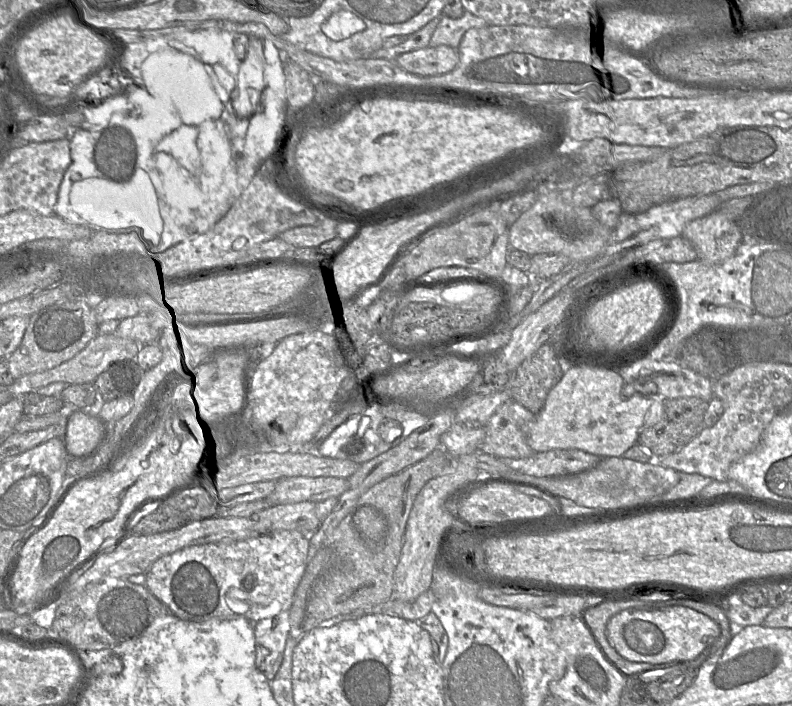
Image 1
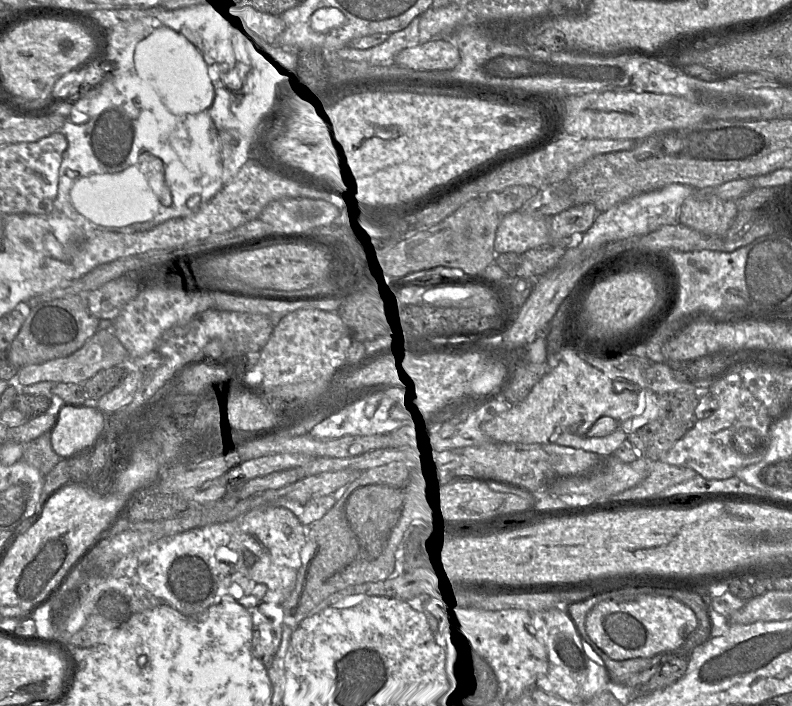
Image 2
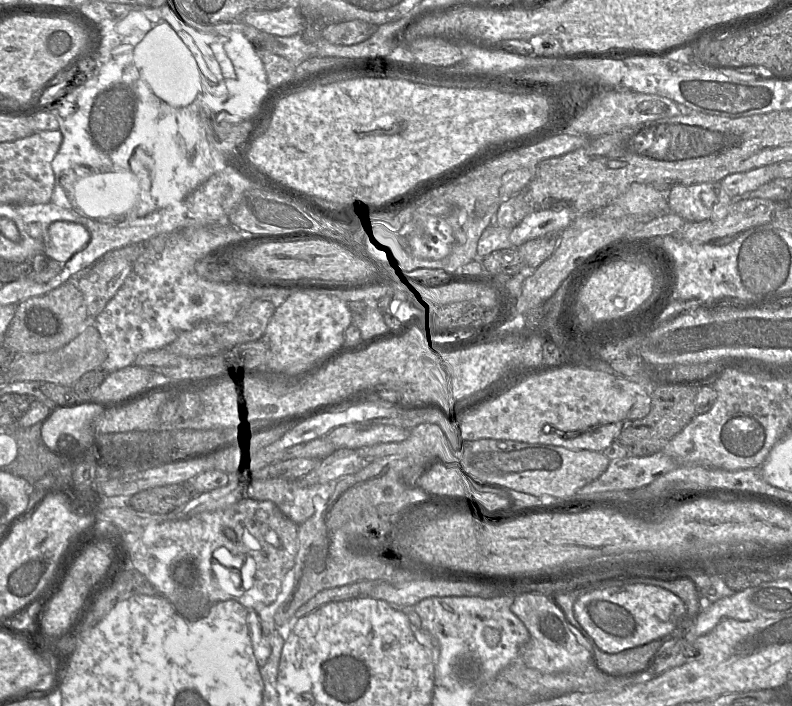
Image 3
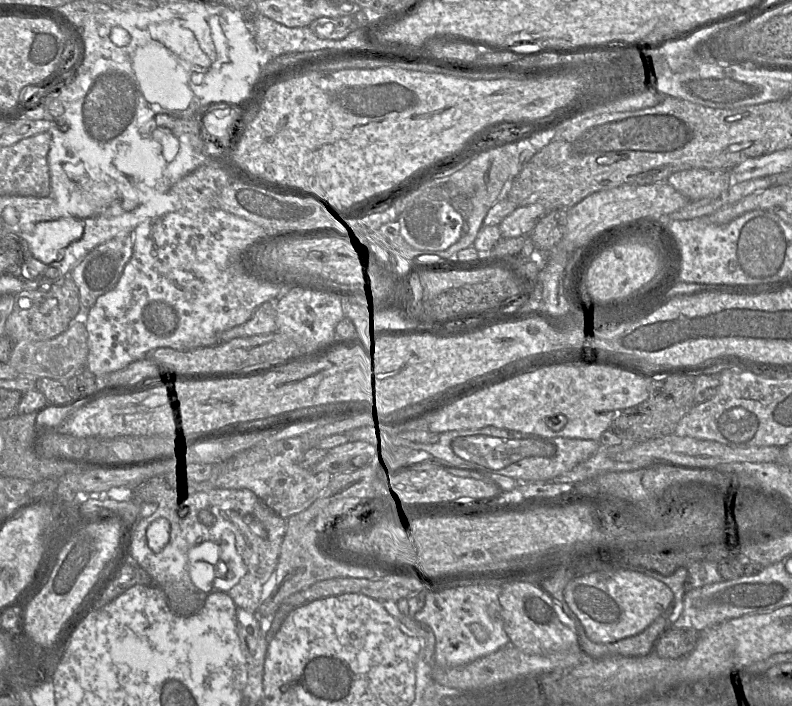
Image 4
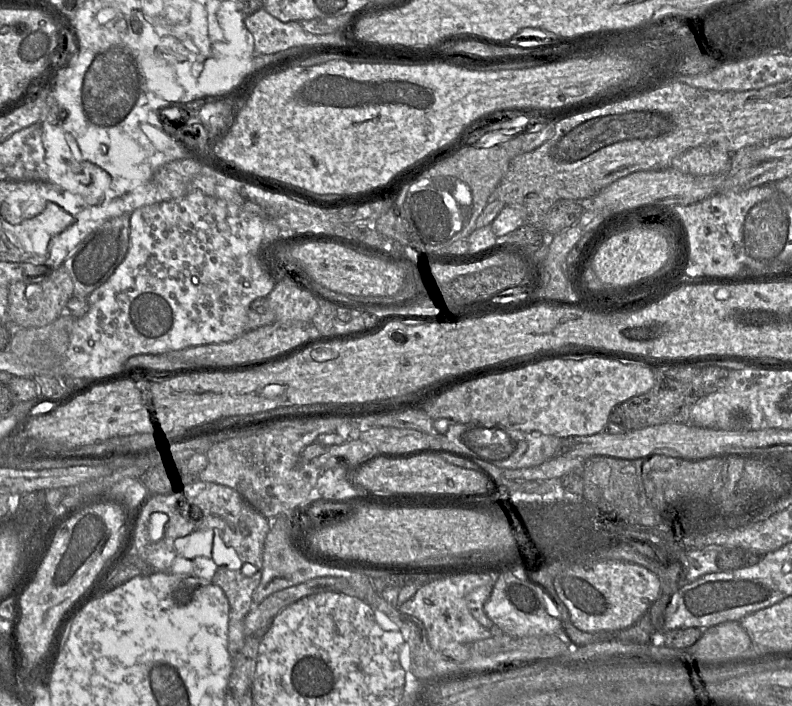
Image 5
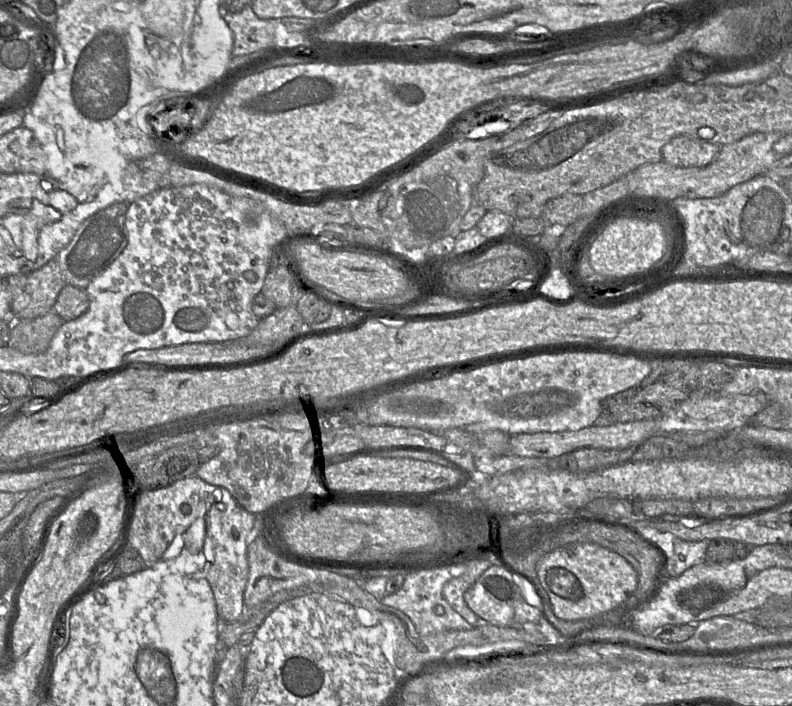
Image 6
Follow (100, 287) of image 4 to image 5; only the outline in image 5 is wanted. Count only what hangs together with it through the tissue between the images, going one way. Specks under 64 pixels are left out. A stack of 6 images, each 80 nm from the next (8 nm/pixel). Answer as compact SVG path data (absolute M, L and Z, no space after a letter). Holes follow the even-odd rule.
M123 214L106 221L69 253L63 266L72 279L75 296L87 299L96 288L109 279L125 258L129 248L129 239L129 214Z

